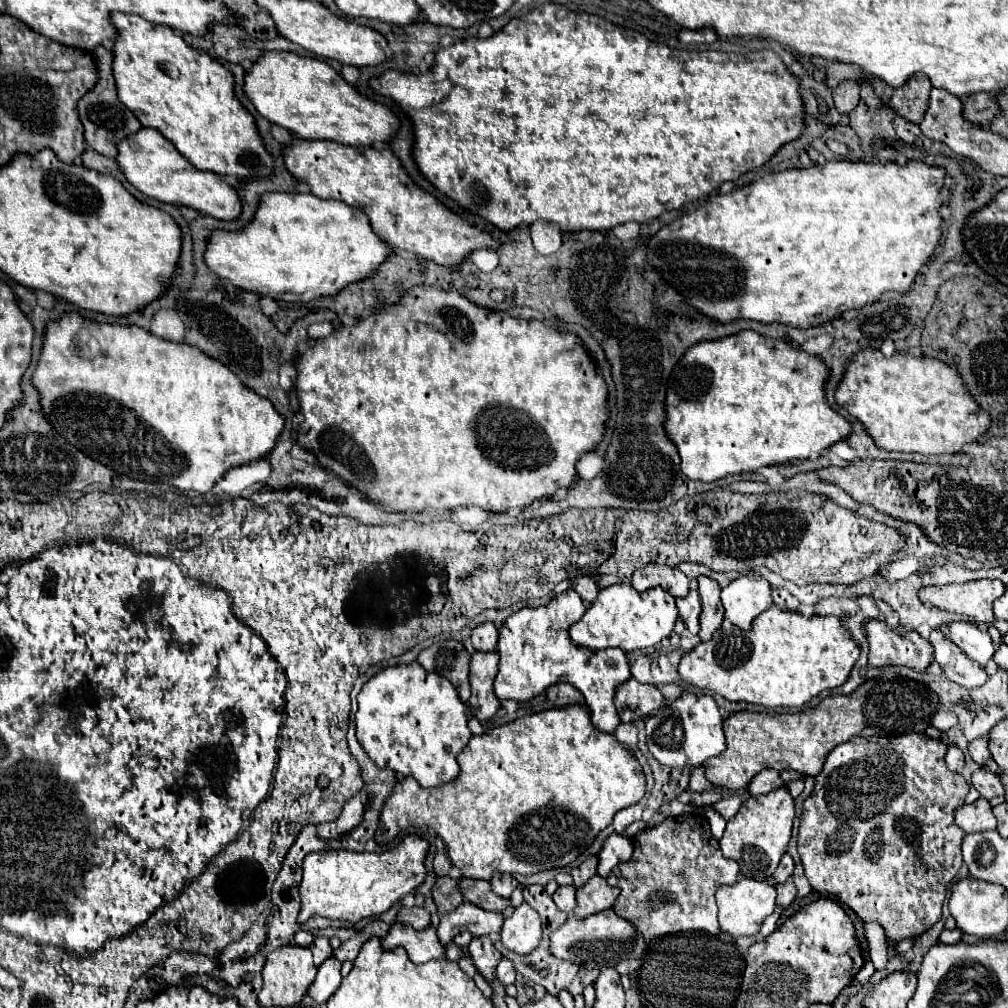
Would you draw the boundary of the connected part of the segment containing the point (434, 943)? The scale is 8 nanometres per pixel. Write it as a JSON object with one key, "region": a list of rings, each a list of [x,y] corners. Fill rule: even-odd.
{"region":[[[391,925],[387,937],[383,939],[383,945],[405,947],[413,963],[445,959],[445,945],[437,939],[437,931],[433,925],[429,925],[425,931],[417,931],[409,925]]]}

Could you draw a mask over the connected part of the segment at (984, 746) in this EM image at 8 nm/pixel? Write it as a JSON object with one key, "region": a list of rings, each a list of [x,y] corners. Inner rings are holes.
{"region":[[[981,737],[981,739],[971,741],[969,753],[971,753],[973,761],[977,761],[979,765],[985,765],[987,761],[991,761],[991,755],[989,755],[989,739],[987,737]]]}

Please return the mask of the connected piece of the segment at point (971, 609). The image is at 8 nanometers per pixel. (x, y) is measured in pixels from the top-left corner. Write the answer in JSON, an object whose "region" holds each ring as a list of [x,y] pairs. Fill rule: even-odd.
{"region":[[[981,579],[961,585],[931,585],[919,591],[919,599],[925,605],[939,607],[971,617],[975,623],[993,623],[993,601],[1005,593],[1005,585],[999,579]]]}

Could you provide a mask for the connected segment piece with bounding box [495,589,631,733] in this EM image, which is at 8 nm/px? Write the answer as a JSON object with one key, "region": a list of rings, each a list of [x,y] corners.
{"region":[[[569,589],[561,595],[557,595],[555,599],[551,599],[549,605],[535,607],[535,609],[525,607],[521,611],[513,613],[511,617],[507,617],[507,621],[499,629],[497,653],[499,653],[501,661],[499,661],[499,673],[497,673],[497,679],[495,679],[495,693],[497,693],[499,699],[515,699],[515,701],[521,703],[521,701],[531,701],[533,697],[543,693],[553,683],[571,683],[583,693],[585,703],[587,703],[589,713],[591,713],[591,723],[599,731],[613,733],[615,727],[619,725],[619,715],[617,715],[617,709],[613,705],[613,695],[615,695],[619,683],[625,683],[627,679],[631,679],[631,669],[629,669],[629,661],[625,657],[625,651],[621,651],[621,649],[591,651],[591,649],[577,647],[569,639],[569,627],[577,619],[581,619],[585,615],[585,611],[587,611],[587,607],[585,607],[583,599],[573,589]]]}

